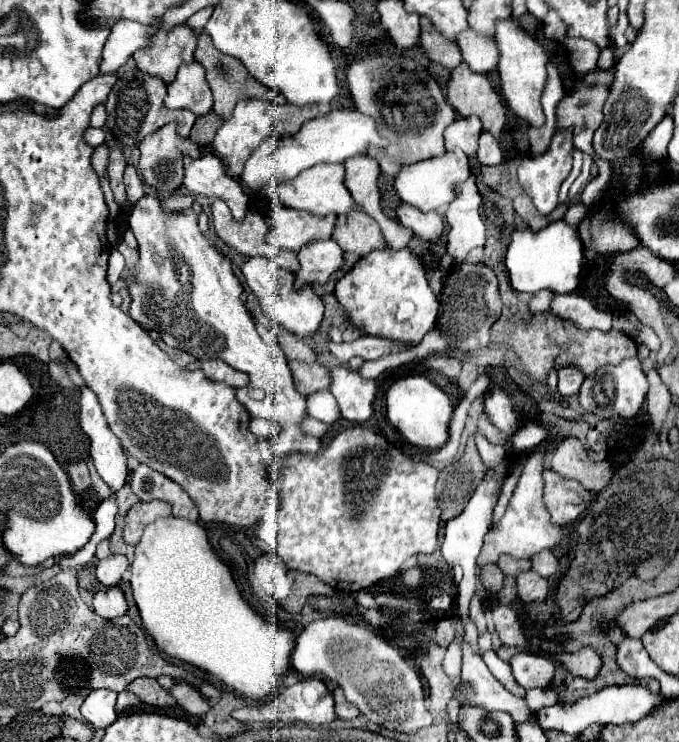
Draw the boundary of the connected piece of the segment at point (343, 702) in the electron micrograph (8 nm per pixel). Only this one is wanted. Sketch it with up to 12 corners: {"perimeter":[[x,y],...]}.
{"perimeter":[[342,688],[334,690],[336,714],[352,720],[360,710],[344,698]]}

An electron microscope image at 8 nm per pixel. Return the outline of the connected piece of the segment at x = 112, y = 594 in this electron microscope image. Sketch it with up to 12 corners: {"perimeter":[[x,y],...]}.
{"perimeter":[[120,588],[94,594],[94,612],[106,620],[128,610]]}

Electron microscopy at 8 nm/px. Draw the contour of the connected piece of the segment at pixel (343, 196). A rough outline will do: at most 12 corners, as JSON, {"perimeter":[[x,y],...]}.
{"perimeter":[[312,166],[264,194],[312,214],[348,214],[354,206],[344,166]]}

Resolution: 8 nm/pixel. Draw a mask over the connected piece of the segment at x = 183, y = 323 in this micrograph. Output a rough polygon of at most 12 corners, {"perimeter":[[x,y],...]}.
{"perimeter":[[142,196],[130,318],[272,400],[278,458],[316,454],[306,396],[192,208]]}

